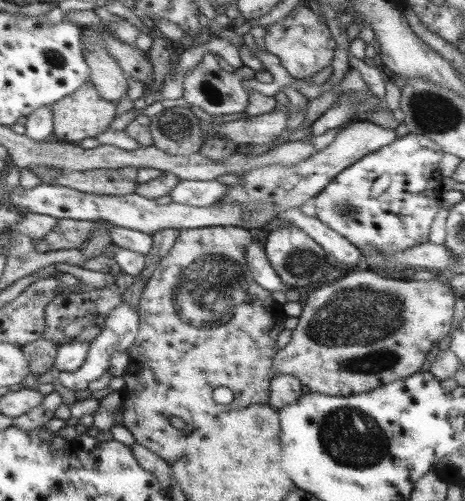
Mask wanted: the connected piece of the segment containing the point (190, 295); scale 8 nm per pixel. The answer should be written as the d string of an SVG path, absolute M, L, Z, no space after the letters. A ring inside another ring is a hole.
M216 226L192 228L189 230L179 229L176 231L173 245L167 254L160 259L159 264L155 266L155 270L148 276L142 288L138 308L136 310L137 316L139 316L136 335L131 342L131 346L126 348L128 363L121 374L125 382L125 385L120 390L122 397L122 404L119 410L122 417L121 426L131 434L135 443L140 444L140 446L143 446L146 450L159 456L168 466L173 465L183 456L184 447L186 446L185 441L187 440L187 436L191 434L191 430L197 430L197 428L203 428L203 426L211 424L217 414L239 410L251 404L268 406L268 389L271 377L274 375L274 373L271 372L271 359L273 359L275 353L277 353L275 349L277 334L284 329L283 321L285 316L282 314L281 304L277 303L271 297L271 293L261 288L251 276L251 271L249 271L249 267L247 267L247 263L245 263L245 257L243 257L243 252L245 252L245 246L247 246L249 238L251 238L251 235L249 235L248 229L244 229L243 227ZM217 387L227 387L231 390L233 393L233 401L230 404L219 405L213 402L213 390ZM172 416L181 418L183 424L185 424L181 430L175 430L175 428L172 428L171 424L169 424L168 419Z

